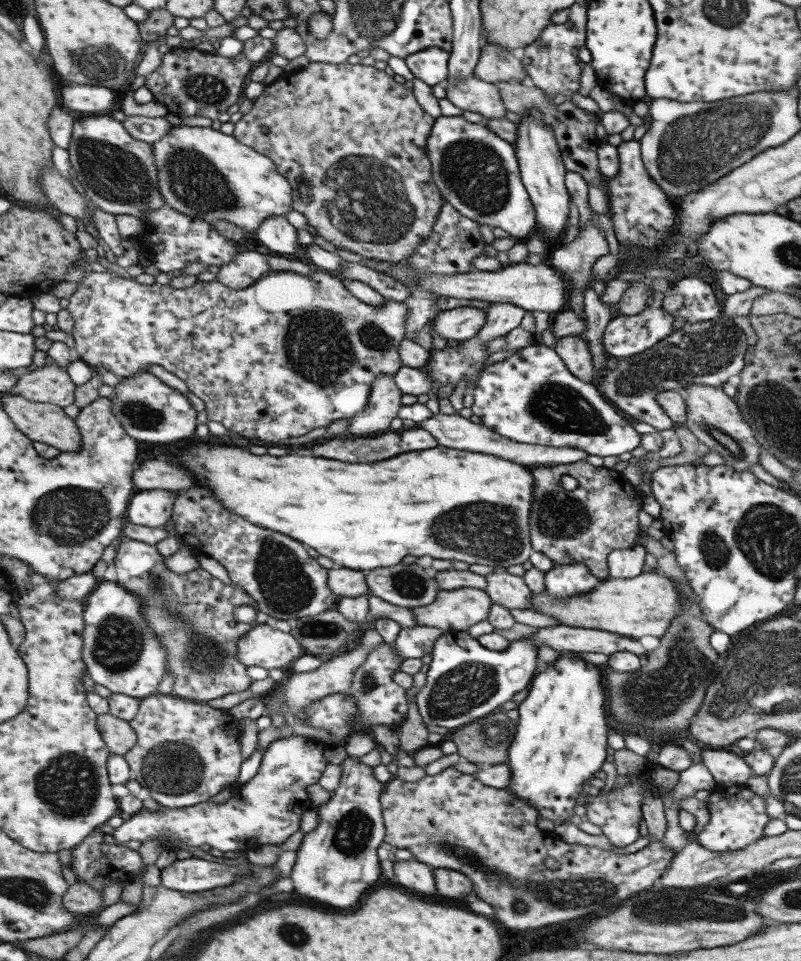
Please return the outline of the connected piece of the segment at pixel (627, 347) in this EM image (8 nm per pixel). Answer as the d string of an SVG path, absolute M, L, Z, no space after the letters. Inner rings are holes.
M652 305L633 316L613 317L602 334L603 348L617 359L643 352L672 333L673 319L663 308Z

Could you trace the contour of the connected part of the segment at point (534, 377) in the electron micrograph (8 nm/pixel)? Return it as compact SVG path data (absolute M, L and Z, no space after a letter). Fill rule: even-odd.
M545 345L521 347L502 361L485 365L470 392L473 396L472 414L479 416L482 425L489 430L515 442L577 449L601 458L630 453L640 444L640 434L631 427L629 419L602 396L595 381L586 383L573 376L557 353Z

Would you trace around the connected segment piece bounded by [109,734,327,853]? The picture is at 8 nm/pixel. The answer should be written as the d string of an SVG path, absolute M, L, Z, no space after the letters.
M292 734L289 737L274 740L262 752L262 761L253 778L242 785L232 786L231 797L225 802L214 804L203 801L183 808L167 808L159 805L159 809L155 812L150 812L142 806L129 819L123 820L119 827L114 828L113 835L110 834L109 838L117 844L129 842L129 840L138 840L141 843L145 840L158 840L163 848L172 850L176 848L173 845L175 842L186 846L207 844L210 848L220 850L222 853L250 850L264 845L280 845L300 828L301 815L308 808L305 788L309 784L318 782L321 771L327 764L321 753L324 747L313 739Z

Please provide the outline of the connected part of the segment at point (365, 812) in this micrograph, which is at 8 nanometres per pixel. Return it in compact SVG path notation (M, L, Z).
M347 755L341 761L338 785L332 791L328 801L316 808L318 821L315 828L303 835L296 850L296 859L290 871L290 878L293 881L292 890L313 904L349 908L361 898L361 894L365 894L367 888L371 888L377 882L381 873L375 850L378 844L381 844L385 834L380 805L380 794L384 789L384 783L379 782L373 776L372 768L361 764L359 759Z

